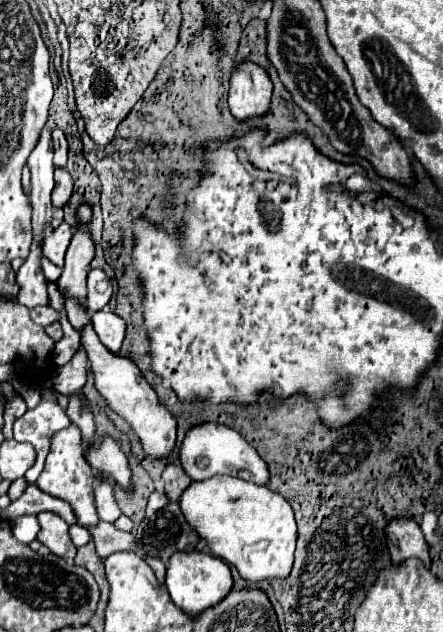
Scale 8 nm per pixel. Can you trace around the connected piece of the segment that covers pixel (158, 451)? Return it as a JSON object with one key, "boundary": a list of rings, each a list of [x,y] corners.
{"boundary":[[[92,324],[82,326],[80,336],[82,336],[82,346],[84,346],[86,354],[88,354],[90,368],[94,372],[96,390],[104,396],[104,400],[108,402],[108,406],[118,416],[122,416],[128,422],[130,430],[140,438],[140,444],[142,444],[142,448],[144,448],[144,452],[146,452],[148,458],[152,458],[152,460],[168,458],[172,454],[174,446],[176,446],[176,420],[158,402],[156,392],[150,388],[150,384],[146,382],[146,378],[138,370],[138,366],[130,358],[124,358],[120,354],[110,352],[98,340]]]}

